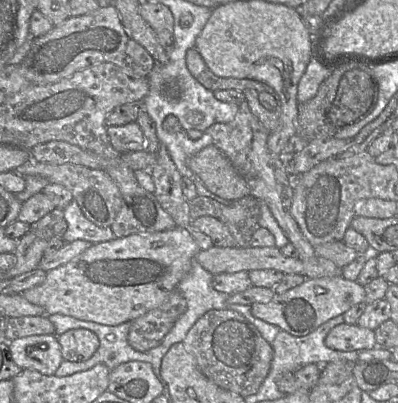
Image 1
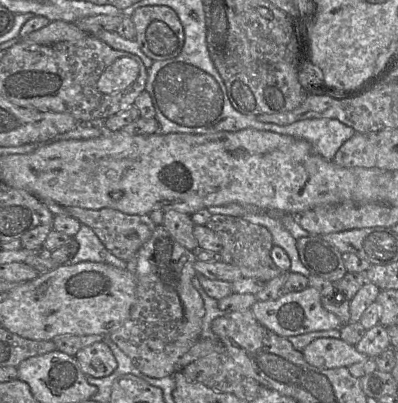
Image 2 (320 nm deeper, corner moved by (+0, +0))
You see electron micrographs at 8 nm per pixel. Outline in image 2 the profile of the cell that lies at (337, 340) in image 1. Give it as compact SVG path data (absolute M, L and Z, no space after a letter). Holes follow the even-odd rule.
M318 338L307 345L302 354L307 363L320 369L348 367L369 358L341 338Z

